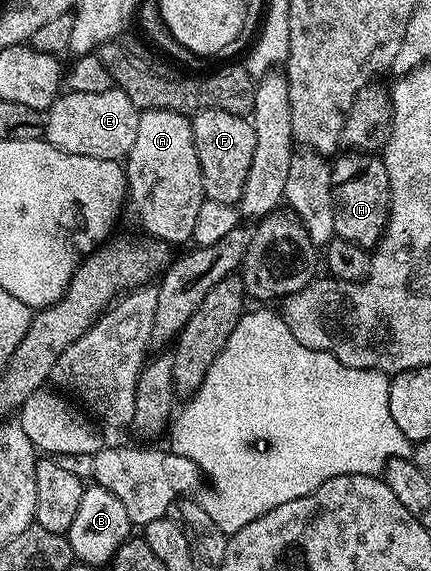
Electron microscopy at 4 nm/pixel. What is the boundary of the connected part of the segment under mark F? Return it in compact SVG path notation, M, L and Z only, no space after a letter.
M198 110L191 121L206 198L219 200L219 204L237 206L243 196L243 184L247 184L247 172L251 172L251 156L255 156L255 128L252 121L222 110Z

